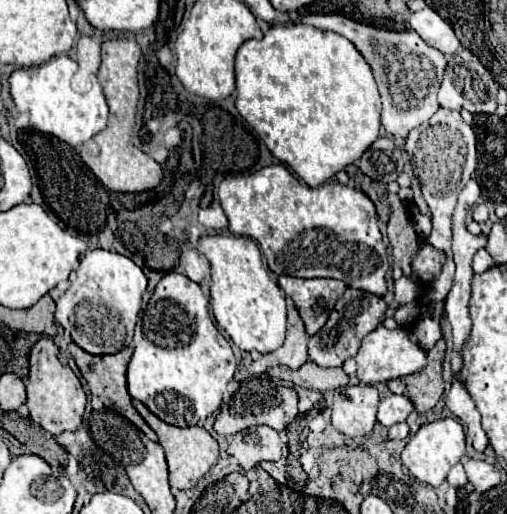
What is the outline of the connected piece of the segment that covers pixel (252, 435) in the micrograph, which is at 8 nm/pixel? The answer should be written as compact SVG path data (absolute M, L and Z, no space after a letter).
M268 425L248 427L228 441L228 453L236 457L244 471L256 467L260 461L278 461L282 447L284 443L280 441L280 435Z

